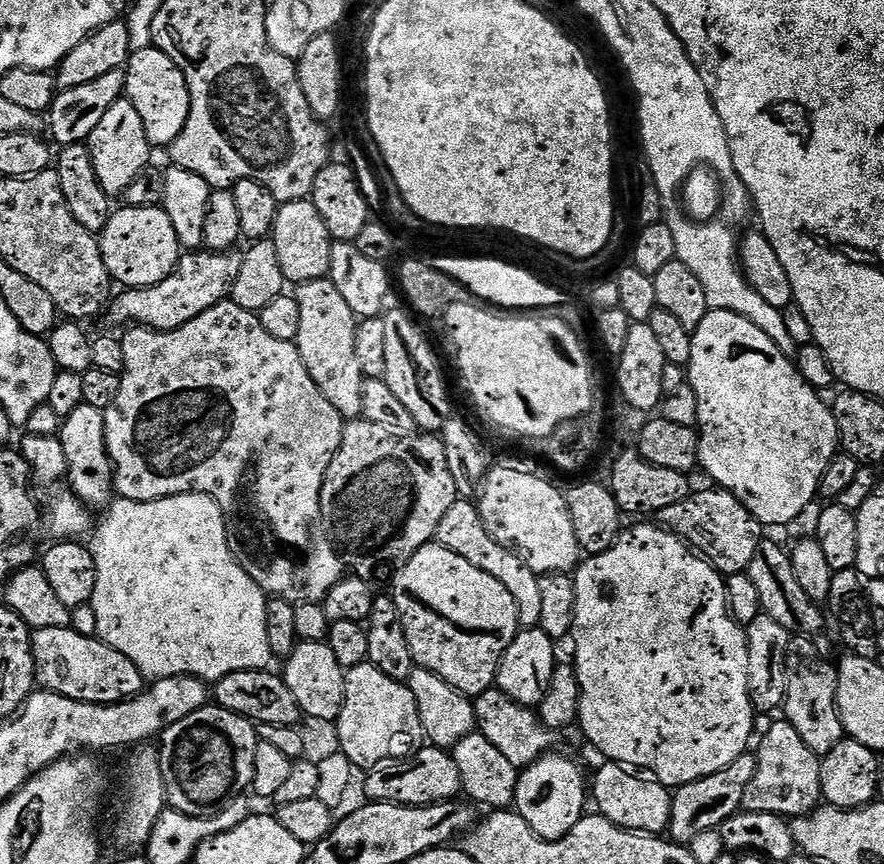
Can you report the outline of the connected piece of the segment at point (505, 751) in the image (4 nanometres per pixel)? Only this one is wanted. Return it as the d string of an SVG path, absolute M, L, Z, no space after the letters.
M498 687L488 688L481 696L475 697L474 714L476 731L486 737L510 761L510 766L518 770L530 767L539 756L547 756L553 751L553 729L544 725L529 705L514 702Z

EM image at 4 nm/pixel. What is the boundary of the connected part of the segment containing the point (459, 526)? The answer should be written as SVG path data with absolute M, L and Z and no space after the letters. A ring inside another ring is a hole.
M458 498L450 510L446 510L442 522L438 522L435 543L441 544L446 550L454 550L458 558L466 558L470 566L478 566L478 570L486 570L490 578L498 578L510 594L514 594L514 602L518 606L518 618L521 629L537 627L542 618L542 597L538 582L540 576L524 561L519 552L508 547L507 544L499 544L492 537L488 525L482 522L480 509L475 503L472 504L464 498Z

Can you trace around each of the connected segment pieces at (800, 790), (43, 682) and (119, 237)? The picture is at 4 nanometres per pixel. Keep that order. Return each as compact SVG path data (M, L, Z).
M776 719L765 730L764 737L760 740L760 749L755 749L756 769L754 778L750 778L750 784L746 786L743 811L774 814L785 818L805 816L814 811L822 800L821 757L814 750L810 750L806 742L802 742L798 730L794 730L788 720Z
M55 628L54 630L35 630L32 634L34 646L34 670L37 685L45 692L62 694L62 698L70 698L87 704L121 704L123 700L132 700L139 696L146 687L146 678L126 658L126 654L118 654L114 646L104 643L96 636L78 634L71 628Z
M160 206L117 207L98 239L106 270L112 275L113 281L124 288L145 288L162 282L174 271L182 255L178 234L174 234L174 226Z

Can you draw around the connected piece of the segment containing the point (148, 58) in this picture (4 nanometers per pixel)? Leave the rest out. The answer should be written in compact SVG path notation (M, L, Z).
M137 48L128 57L124 91L134 110L138 110L138 118L142 118L149 145L156 147L157 144L160 150L167 149L182 132L182 126L186 126L190 114L190 90L182 70L174 66L161 48Z

